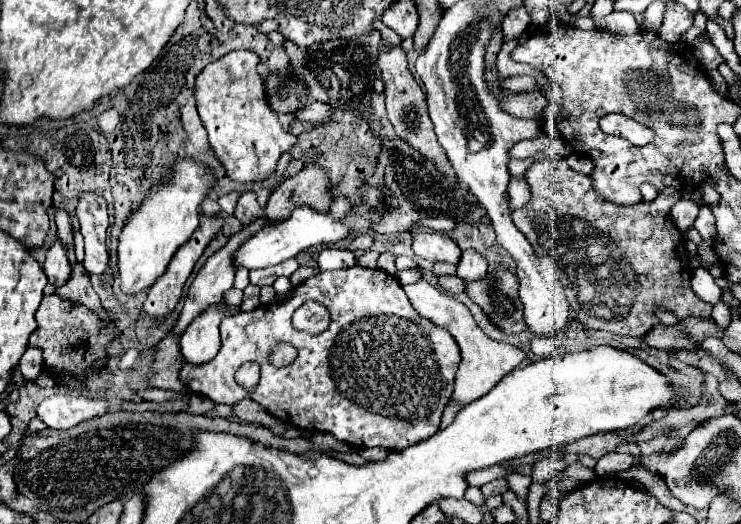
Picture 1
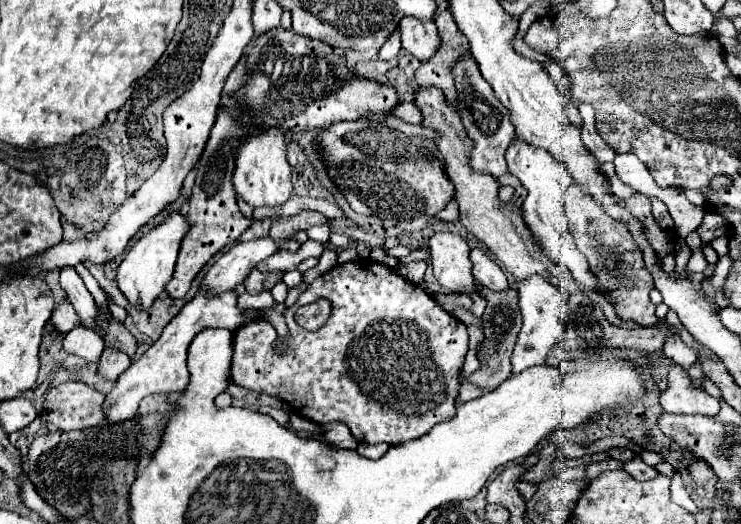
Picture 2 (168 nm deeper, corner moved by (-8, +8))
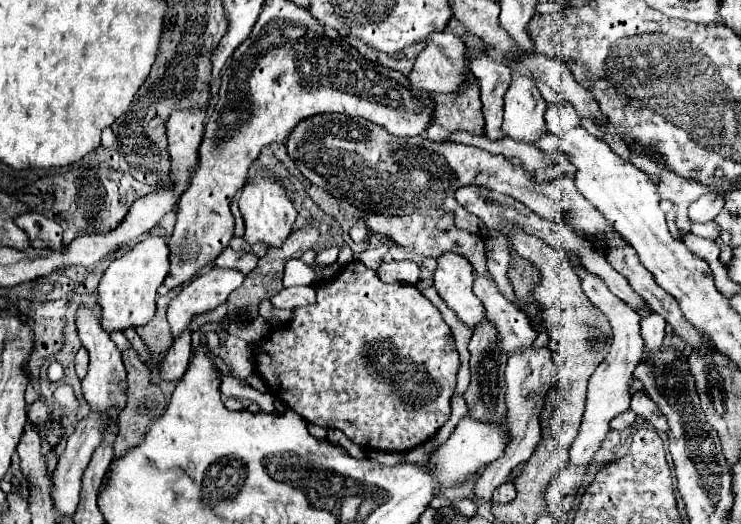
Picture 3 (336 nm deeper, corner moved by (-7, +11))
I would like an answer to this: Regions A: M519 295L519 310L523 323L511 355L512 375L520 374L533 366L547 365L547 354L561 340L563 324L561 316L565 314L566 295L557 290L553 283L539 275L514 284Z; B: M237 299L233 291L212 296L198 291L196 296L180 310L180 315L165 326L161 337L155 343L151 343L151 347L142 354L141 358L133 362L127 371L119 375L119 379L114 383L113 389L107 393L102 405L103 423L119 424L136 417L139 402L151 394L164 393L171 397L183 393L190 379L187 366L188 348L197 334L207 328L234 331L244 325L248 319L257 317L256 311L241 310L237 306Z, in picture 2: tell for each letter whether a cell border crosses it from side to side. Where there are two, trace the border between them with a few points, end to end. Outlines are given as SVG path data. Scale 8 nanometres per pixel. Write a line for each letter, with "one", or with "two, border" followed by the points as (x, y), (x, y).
A: one
B: one

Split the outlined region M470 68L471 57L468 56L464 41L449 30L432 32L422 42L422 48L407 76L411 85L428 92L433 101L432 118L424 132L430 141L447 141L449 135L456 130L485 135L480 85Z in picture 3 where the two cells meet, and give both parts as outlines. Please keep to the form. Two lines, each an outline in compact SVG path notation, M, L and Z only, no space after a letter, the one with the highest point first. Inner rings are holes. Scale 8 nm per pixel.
M432 32L422 42L422 48L416 56L414 66L408 73L408 80L411 85L425 92L452 93L458 90L459 85L467 78L465 68L465 57L468 55L467 47L461 37L450 33Z
M468 55L465 57L465 68L467 78L464 78L464 82L459 85L458 90L455 90L452 93L428 92L428 96L433 101L433 114L424 134L425 136L428 136L430 141L447 141L449 135L456 130L463 130L480 136L485 135L482 123L483 116L480 85L479 82L477 82L477 78L470 70L471 57Z

